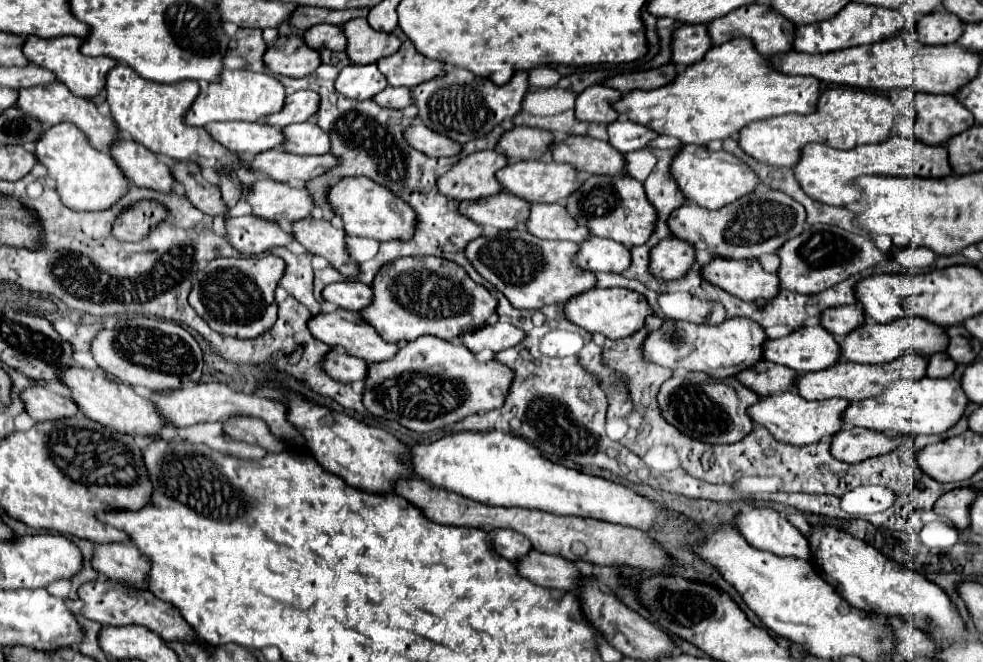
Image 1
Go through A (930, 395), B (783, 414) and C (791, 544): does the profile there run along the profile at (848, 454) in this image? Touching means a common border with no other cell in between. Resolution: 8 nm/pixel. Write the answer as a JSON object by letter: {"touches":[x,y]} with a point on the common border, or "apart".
{"A":{"touches":[872,430]},"B":{"touches":[836,433]},"C":"apart"}

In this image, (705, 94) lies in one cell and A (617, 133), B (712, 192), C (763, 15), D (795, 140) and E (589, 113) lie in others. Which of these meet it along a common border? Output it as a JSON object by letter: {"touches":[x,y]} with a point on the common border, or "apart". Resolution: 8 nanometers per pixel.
{"A":{"touches":[639,124]},"B":{"touches":[694,144]},"C":{"touches":[746,38]},"D":{"touches":[782,115]},"E":{"touches":[614,107]}}

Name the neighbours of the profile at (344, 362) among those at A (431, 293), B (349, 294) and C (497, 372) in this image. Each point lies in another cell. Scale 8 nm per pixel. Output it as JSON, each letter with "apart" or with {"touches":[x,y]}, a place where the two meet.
{"A":"apart","B":"apart","C":{"touches":[366,371]}}

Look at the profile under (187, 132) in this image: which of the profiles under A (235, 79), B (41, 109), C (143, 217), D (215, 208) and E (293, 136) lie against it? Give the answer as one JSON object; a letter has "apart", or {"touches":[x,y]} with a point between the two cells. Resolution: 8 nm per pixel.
{"A":{"touches":[188,109]},"B":{"touches":[114,122]},"C":"apart","D":{"touches":[188,161]},"E":"apart"}

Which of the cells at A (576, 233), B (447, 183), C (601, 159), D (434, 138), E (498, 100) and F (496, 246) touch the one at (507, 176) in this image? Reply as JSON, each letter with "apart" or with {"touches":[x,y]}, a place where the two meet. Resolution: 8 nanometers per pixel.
{"A":{"touches":[547,202]},"B":{"touches":[495,174]},"C":{"touches":[566,164]},"D":"apart","E":"apart","F":"apart"}

